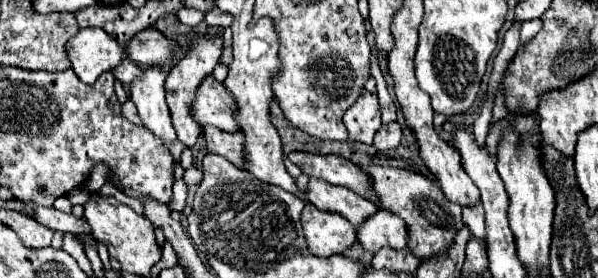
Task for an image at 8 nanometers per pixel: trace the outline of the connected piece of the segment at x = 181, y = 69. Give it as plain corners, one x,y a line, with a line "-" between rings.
197,35
197,41
193,43
193,47
185,53
185,57
181,57
173,69
169,71
167,79
165,79
165,91
167,91
167,105
171,109
171,119
173,119
173,127
177,129
177,139
183,141
187,147
193,147
201,127
199,123
193,119
191,115
191,105
193,105
193,97
197,97
197,89
201,85
201,81
213,71
213,67
217,65
221,57
221,39
205,39
203,35

